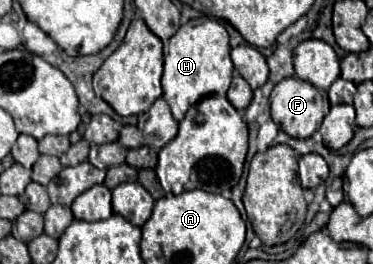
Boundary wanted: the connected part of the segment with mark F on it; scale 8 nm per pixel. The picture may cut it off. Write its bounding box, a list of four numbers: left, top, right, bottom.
[271,76,329,138]

